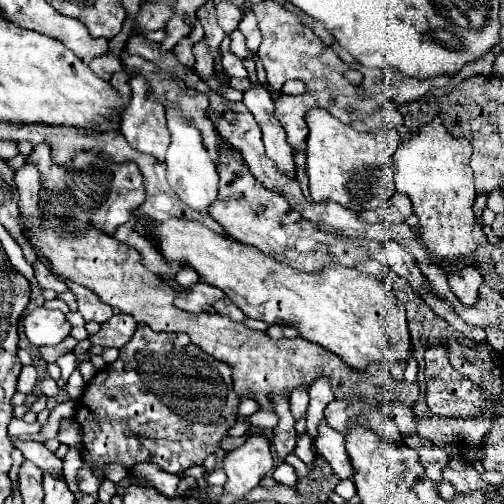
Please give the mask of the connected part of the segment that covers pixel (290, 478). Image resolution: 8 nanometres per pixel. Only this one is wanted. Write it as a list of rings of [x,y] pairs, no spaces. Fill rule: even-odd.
[[[282,462],[280,466],[276,467],[272,477],[278,484],[292,487],[295,487],[297,484],[296,470],[294,470],[294,466],[290,466],[290,464],[286,464],[286,462]]]

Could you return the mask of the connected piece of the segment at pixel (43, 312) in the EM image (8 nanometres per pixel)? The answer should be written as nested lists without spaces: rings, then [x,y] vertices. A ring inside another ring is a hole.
[[[40,306],[24,318],[24,334],[34,346],[58,344],[70,334],[70,322],[60,310]]]

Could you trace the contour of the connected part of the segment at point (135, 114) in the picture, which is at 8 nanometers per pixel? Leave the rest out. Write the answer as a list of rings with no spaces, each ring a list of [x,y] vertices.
[[[142,76],[130,78],[132,100],[120,118],[120,132],[128,144],[140,152],[152,154],[156,160],[164,160],[170,144],[164,106],[150,98],[150,84]]]

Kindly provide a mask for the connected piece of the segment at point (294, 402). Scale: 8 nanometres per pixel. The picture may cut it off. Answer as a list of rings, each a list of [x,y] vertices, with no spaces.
[[[296,386],[290,392],[290,408],[294,418],[302,418],[306,414],[306,406],[308,406],[308,388],[306,386]]]

